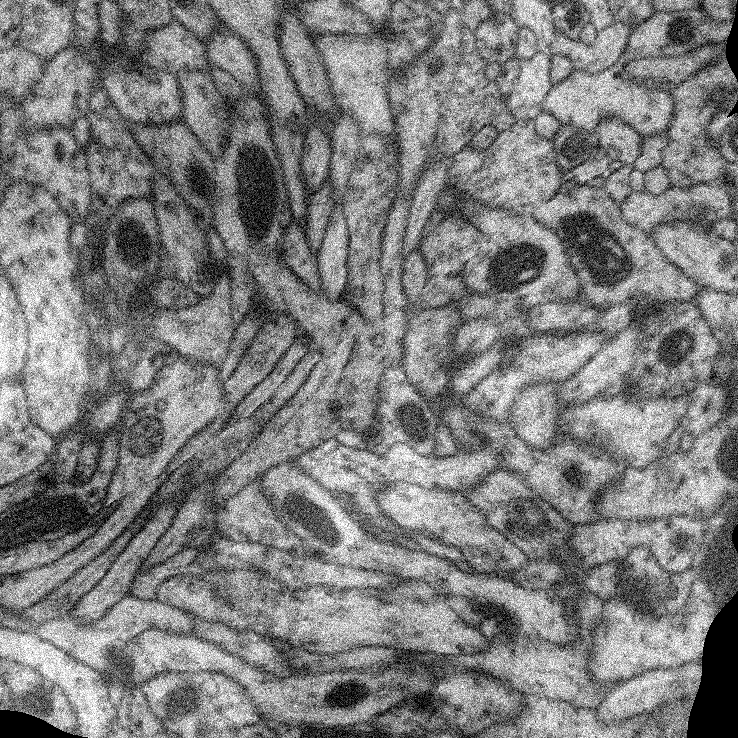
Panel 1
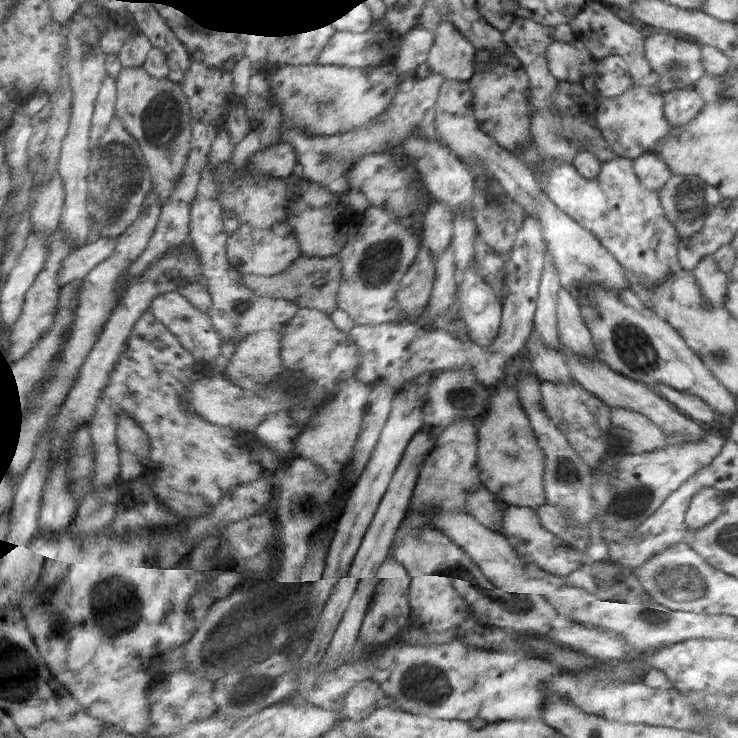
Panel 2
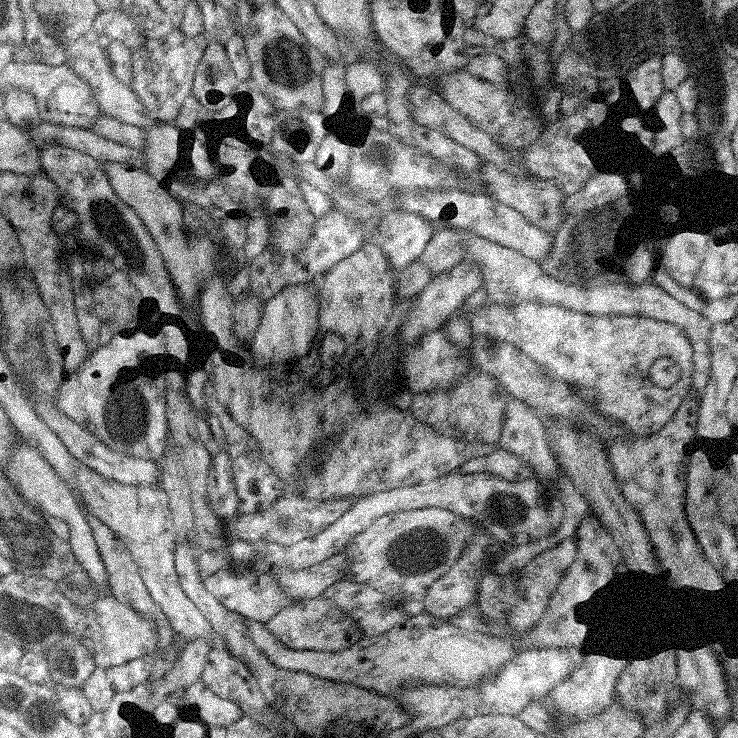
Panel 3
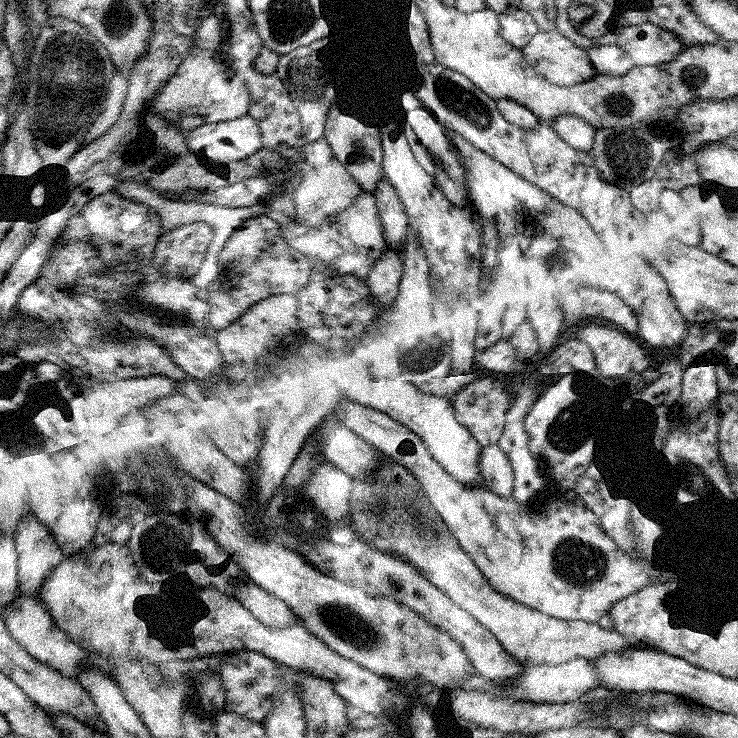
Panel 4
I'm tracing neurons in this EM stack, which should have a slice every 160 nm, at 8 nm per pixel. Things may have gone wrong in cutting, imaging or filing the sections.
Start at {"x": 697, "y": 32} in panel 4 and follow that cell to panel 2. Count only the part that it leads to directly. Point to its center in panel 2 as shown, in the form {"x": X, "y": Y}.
{"x": 697, "y": 25}

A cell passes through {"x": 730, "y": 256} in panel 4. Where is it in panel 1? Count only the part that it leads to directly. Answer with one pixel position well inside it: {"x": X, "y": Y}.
{"x": 702, "y": 205}

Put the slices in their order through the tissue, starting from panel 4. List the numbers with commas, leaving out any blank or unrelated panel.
4, 2, 1, 3

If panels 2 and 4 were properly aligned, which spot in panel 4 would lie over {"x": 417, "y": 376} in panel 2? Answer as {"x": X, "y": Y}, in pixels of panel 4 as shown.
{"x": 370, "y": 331}

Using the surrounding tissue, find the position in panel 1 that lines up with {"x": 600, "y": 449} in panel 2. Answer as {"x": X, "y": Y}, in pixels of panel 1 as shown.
{"x": 429, "y": 381}

